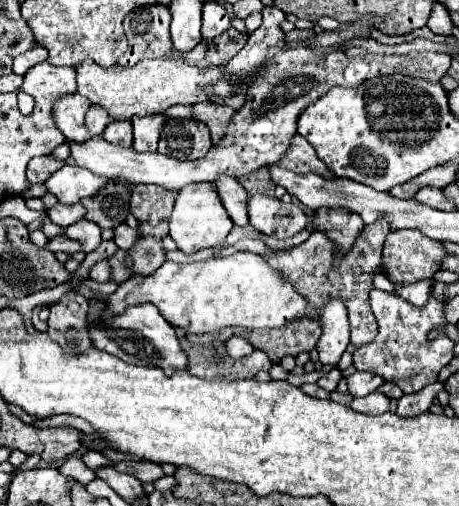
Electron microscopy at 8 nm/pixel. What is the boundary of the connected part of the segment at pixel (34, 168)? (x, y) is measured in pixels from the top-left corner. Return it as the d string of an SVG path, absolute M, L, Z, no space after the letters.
M42 155L42 157L32 157L28 163L28 177L34 183L42 183L46 181L54 171L58 171L62 165L66 165L66 161L56 159L52 155Z

